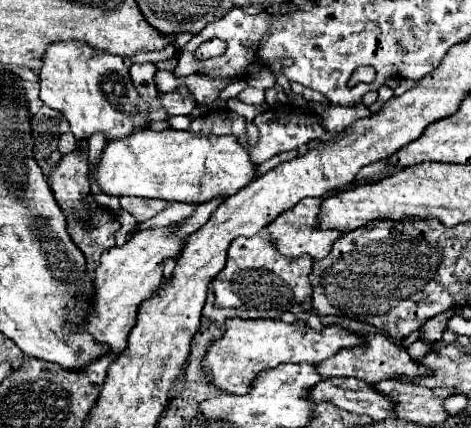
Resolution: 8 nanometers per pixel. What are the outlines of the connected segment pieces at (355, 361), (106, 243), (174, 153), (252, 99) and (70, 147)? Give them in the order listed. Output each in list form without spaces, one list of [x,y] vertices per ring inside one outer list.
[[[365,334],[361,346],[339,350],[335,356],[331,356],[331,358],[315,364],[315,370],[321,372],[321,376],[325,376],[325,378],[329,378],[329,376],[353,376],[353,378],[365,380],[367,384],[375,384],[379,380],[387,380],[387,378],[393,378],[393,376],[417,378],[417,376],[429,374],[429,370],[423,368],[423,366],[419,366],[407,354],[405,348],[397,346],[391,338],[387,338],[383,334]]]
[[[87,194],[83,202],[89,206],[89,218],[83,220],[69,216],[67,232],[83,252],[87,260],[87,274],[91,274],[97,268],[101,254],[115,246],[115,232],[121,228],[121,224],[111,210],[105,210],[101,204],[97,204],[93,194]]]
[[[145,128],[127,138],[109,140],[97,166],[89,170],[89,178],[109,196],[141,196],[193,204],[215,196],[231,196],[247,186],[253,176],[255,166],[233,136],[205,136],[173,128],[163,132]]]
[[[245,88],[239,96],[241,102],[245,104],[253,104],[253,106],[265,106],[265,90],[257,90],[257,88]]]
[[[67,132],[67,134],[63,134],[61,138],[59,138],[59,152],[61,154],[69,154],[69,152],[73,152],[77,148],[77,138],[73,136],[73,132]]]

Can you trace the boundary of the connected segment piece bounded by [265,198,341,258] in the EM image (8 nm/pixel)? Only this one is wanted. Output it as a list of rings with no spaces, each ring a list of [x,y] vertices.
[[[307,198],[301,200],[299,204],[295,204],[295,208],[285,210],[283,214],[279,214],[265,230],[271,236],[275,248],[289,258],[299,258],[301,254],[309,254],[311,258],[323,258],[327,256],[327,250],[331,250],[333,240],[337,240],[341,236],[341,232],[335,230],[317,230],[317,214],[319,214],[319,204],[321,198]]]

